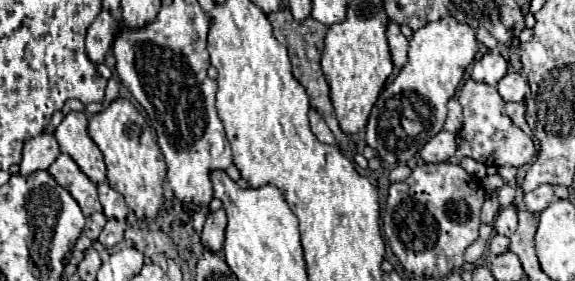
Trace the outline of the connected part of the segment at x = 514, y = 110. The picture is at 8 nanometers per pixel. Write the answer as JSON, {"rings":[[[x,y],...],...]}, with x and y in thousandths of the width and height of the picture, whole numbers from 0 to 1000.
{"rings":[[[908,359],[908,367],[883,367],[883,374],[880,374],[880,395],[883,395],[883,413],[889,420],[892,438],[899,452],[904,452],[908,466],[915,466],[915,473],[929,495],[932,544],[939,544],[939,502],[922,473],[922,452],[918,452],[918,438],[915,431],[915,367],[911,367],[911,359]]]}

